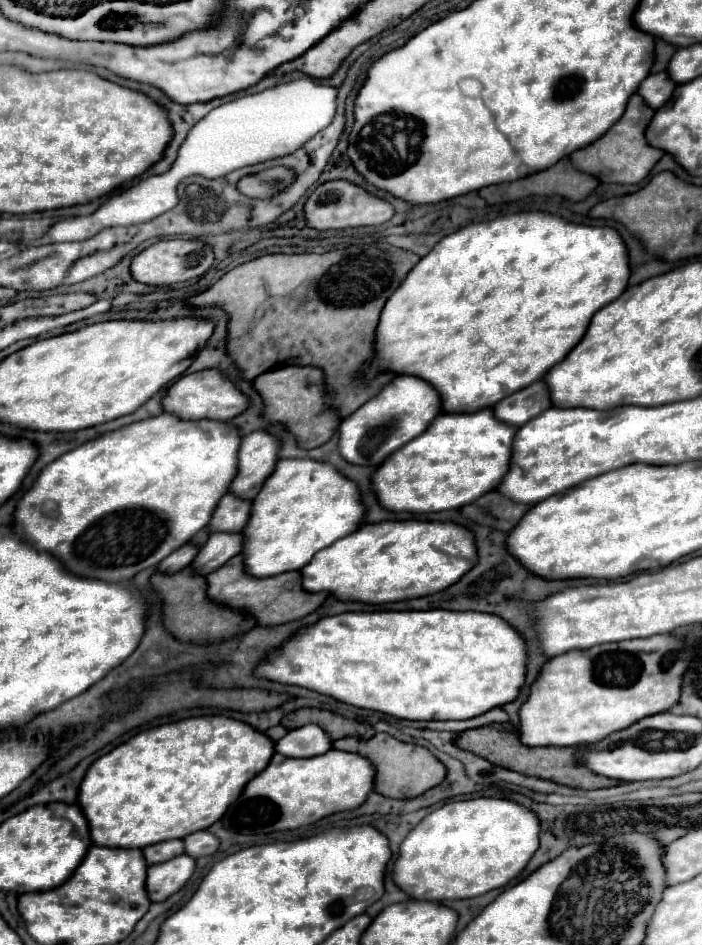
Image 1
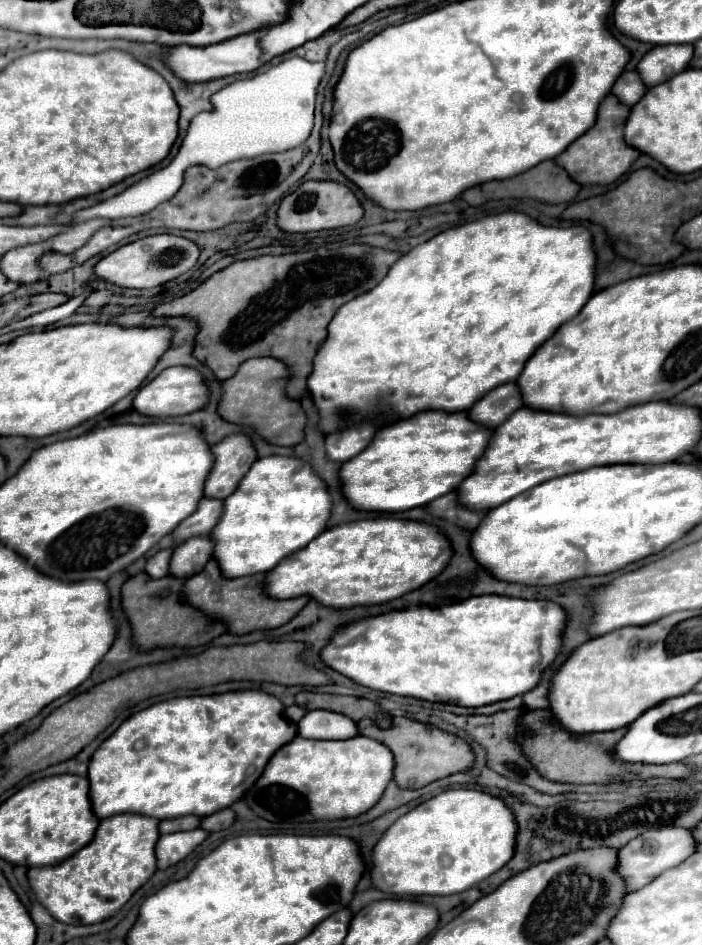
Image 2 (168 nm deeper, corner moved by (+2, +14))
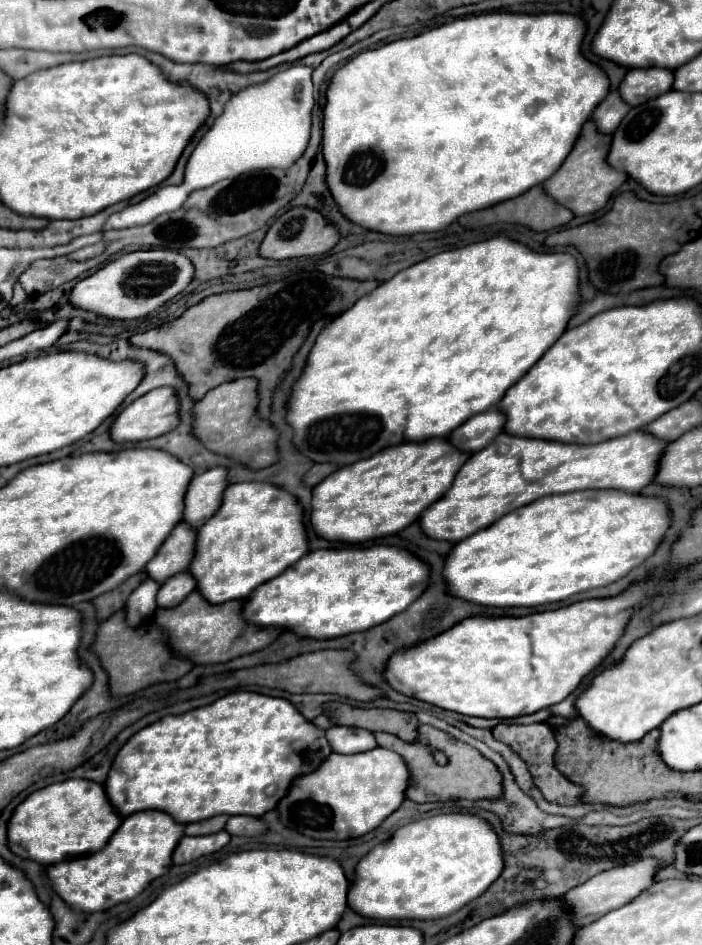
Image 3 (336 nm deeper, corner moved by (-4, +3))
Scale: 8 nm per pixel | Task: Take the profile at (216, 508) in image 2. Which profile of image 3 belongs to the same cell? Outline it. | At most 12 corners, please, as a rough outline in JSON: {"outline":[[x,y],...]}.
{"outline":[[170,531],[144,567],[150,579],[164,583],[188,569],[196,531]]}

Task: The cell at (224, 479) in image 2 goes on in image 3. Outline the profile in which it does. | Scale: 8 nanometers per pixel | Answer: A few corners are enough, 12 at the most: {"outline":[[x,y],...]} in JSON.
{"outline":[[226,469],[192,477],[184,517],[202,527],[222,503]]}

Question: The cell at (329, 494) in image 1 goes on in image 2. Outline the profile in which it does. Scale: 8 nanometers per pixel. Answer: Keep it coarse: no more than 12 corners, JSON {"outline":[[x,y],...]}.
{"outline":[[258,458],[212,530],[226,576],[270,572],[328,528],[312,466]]}

